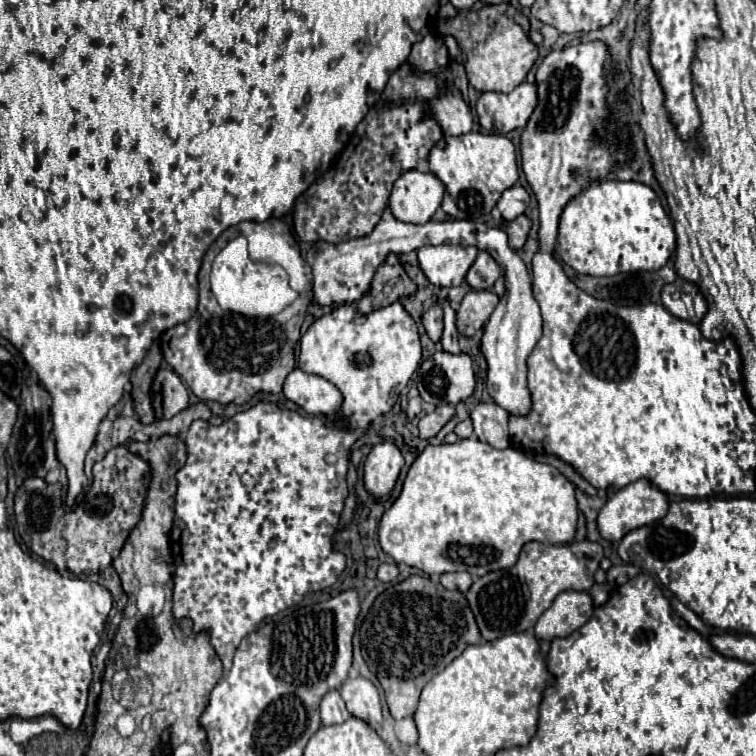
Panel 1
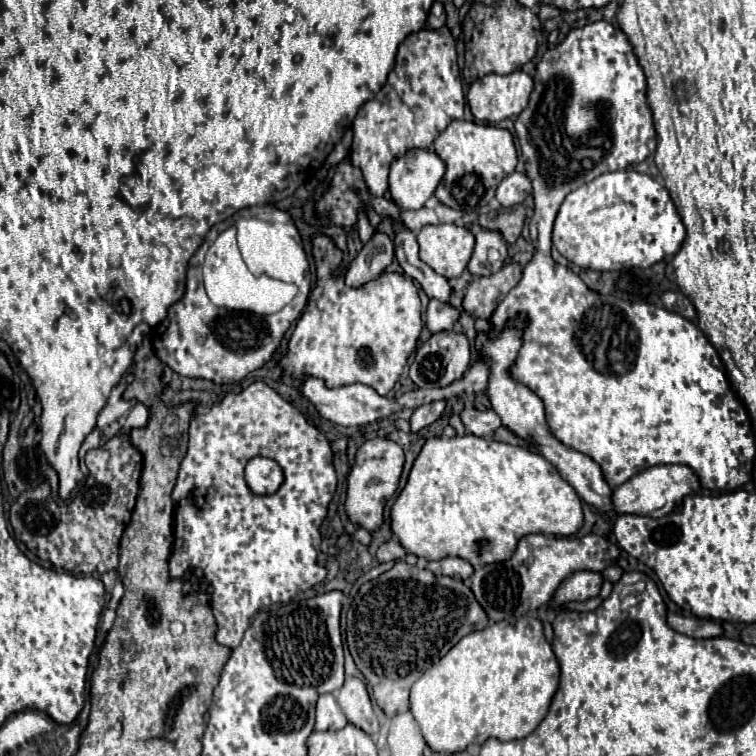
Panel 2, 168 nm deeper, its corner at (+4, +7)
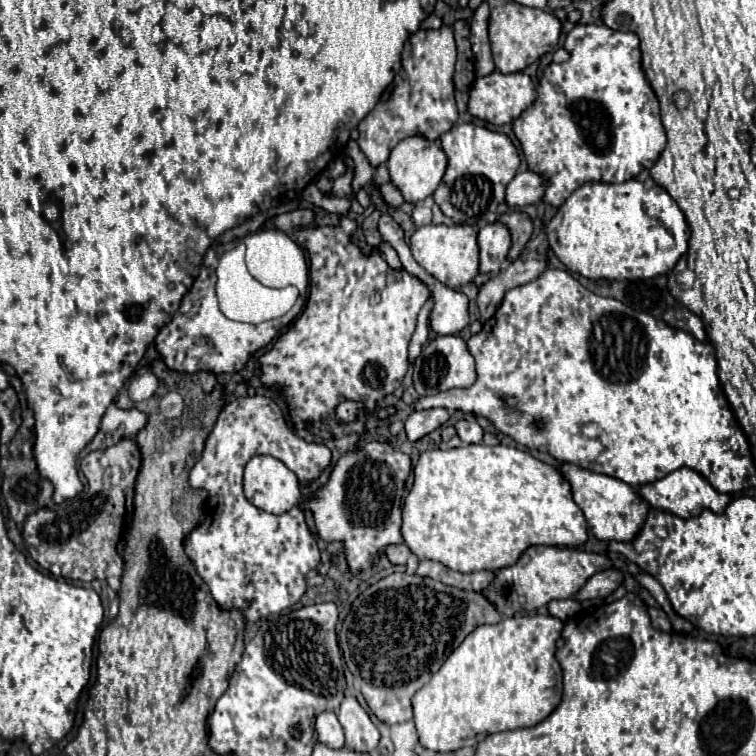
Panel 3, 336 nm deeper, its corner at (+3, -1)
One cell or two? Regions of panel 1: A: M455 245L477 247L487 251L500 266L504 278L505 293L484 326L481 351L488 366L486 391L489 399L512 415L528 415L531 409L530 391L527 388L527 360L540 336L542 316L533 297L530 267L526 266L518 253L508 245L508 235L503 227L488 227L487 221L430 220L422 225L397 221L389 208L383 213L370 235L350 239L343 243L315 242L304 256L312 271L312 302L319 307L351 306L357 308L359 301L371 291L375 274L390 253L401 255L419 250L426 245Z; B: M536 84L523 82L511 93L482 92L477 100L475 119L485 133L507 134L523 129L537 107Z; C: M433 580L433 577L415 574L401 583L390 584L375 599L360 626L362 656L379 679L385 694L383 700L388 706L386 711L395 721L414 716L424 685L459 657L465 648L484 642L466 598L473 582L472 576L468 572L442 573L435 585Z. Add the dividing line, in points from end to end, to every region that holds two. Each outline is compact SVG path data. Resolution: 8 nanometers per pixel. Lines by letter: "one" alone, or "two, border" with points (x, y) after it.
A: one
B: one
C: two, border (437, 582), (448, 590), (458, 590), (465, 594)

